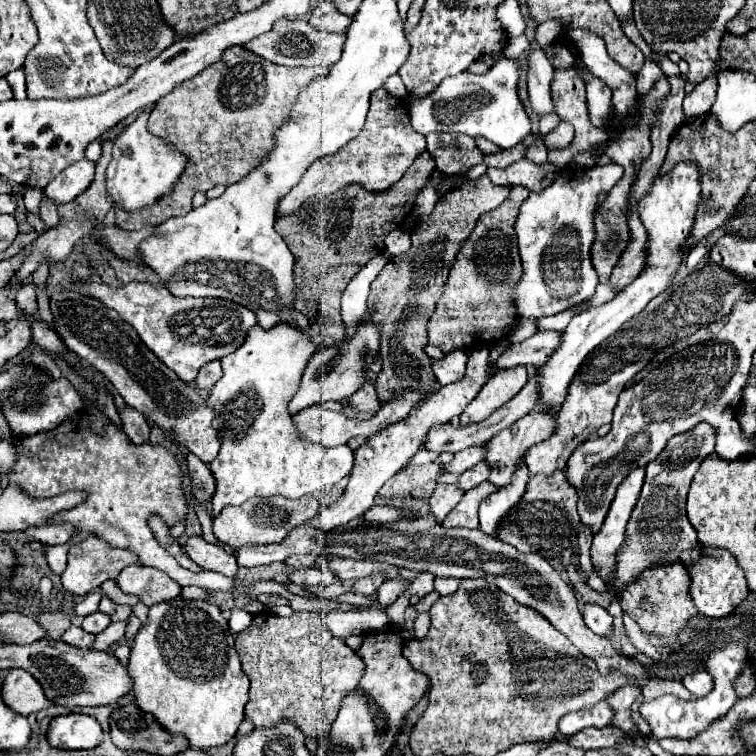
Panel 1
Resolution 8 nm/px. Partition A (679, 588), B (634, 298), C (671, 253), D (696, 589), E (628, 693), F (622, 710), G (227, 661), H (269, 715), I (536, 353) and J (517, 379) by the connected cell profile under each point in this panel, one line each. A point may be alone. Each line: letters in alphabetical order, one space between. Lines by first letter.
A
B C
D
E F
G
H
I
J

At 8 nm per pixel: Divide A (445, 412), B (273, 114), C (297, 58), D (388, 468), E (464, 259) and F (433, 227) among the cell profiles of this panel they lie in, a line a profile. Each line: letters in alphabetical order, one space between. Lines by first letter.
A D
B
C
E
F

